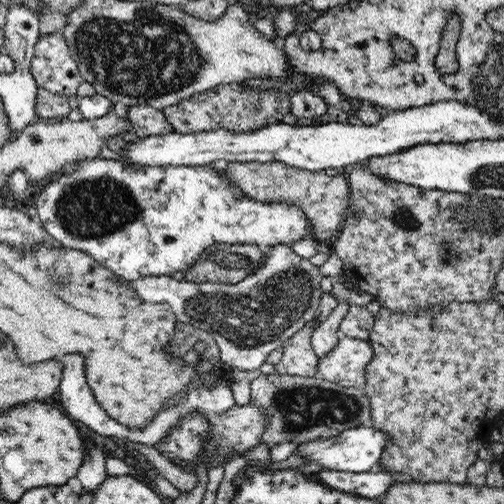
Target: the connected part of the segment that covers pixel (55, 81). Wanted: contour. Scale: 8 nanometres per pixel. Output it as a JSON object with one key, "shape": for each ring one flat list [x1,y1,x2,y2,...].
{"shape":[[39,32,34,58,30,60,30,73,40,88,65,97,75,95,80,98,78,88,85,80,60,32]]}

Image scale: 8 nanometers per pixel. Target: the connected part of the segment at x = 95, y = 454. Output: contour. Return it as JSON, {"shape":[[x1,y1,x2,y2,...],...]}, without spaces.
{"shape":[[90,445,82,466,78,469,78,480,84,494,92,494,107,477,105,464,106,455,99,445]]}

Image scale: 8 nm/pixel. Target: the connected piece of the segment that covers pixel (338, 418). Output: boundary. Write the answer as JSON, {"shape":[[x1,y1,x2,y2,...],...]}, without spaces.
{"shape":[[276,372,261,374,252,381,249,404,256,406,267,420,258,444,268,448,292,441,298,444,308,442,322,436,330,428,342,431,360,425,368,427,371,421,368,397,364,395,363,388,342,387,320,376,308,378]]}

